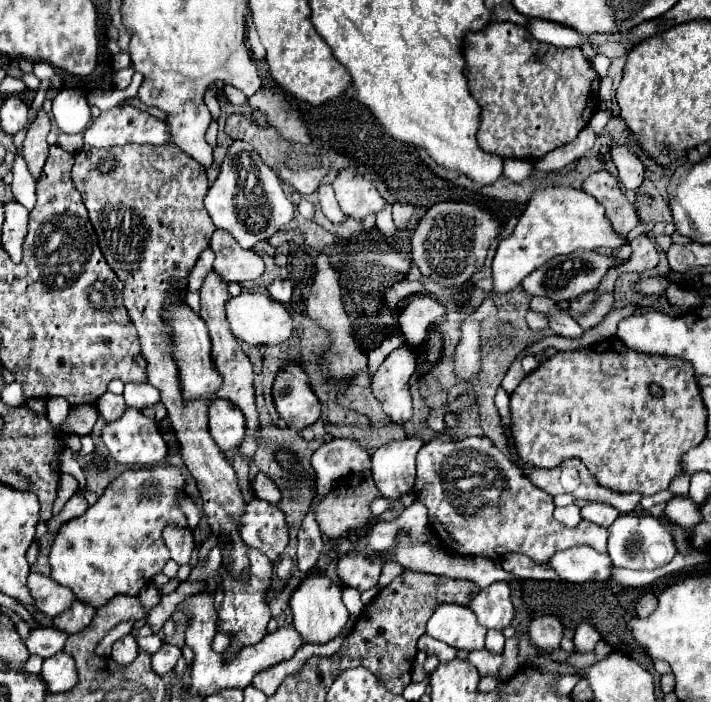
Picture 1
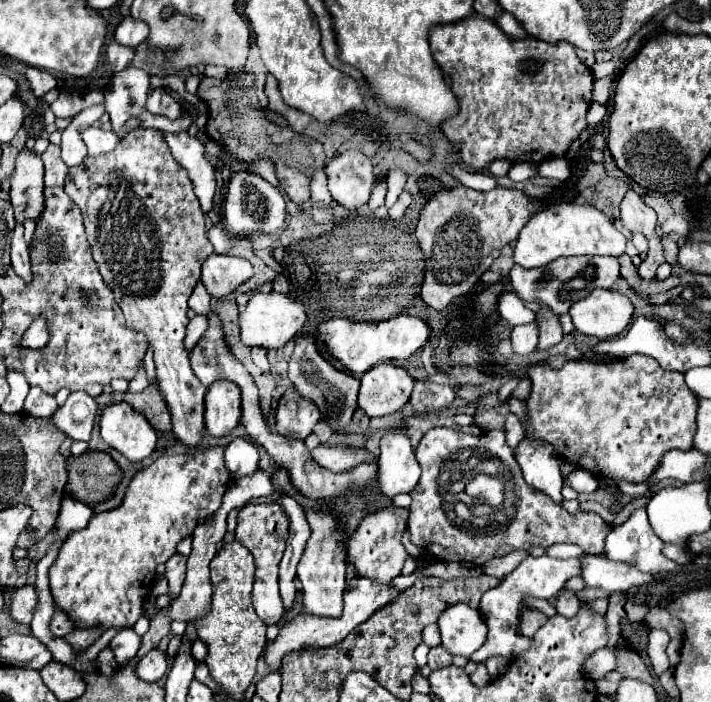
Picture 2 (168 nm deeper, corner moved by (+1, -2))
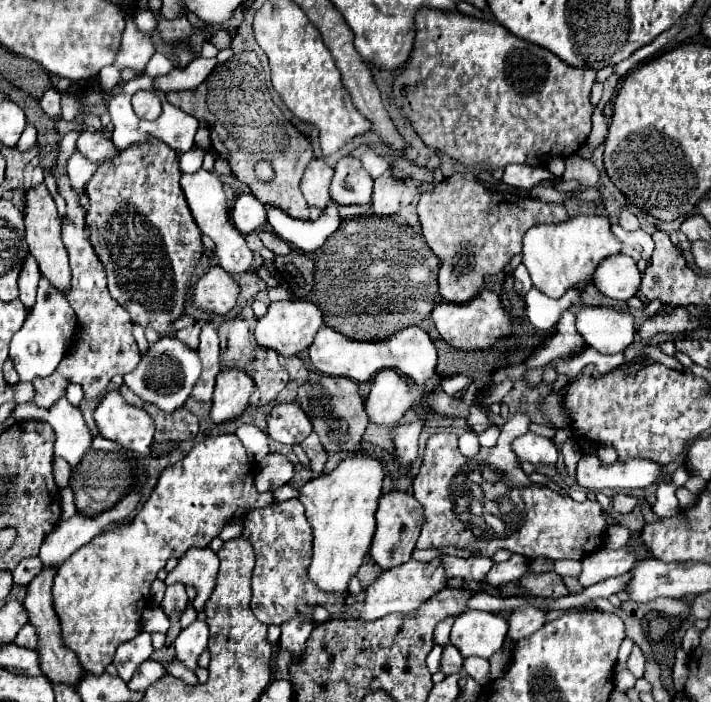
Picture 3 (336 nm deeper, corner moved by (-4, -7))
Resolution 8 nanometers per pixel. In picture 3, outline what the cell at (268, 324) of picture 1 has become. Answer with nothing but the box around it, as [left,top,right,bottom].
[255,299,323,357]

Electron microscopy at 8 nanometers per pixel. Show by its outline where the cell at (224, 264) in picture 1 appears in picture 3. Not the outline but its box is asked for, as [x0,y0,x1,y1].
[193,265,241,315]

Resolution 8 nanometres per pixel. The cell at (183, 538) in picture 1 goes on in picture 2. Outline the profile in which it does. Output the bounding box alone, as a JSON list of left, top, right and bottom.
[166,554,186,602]

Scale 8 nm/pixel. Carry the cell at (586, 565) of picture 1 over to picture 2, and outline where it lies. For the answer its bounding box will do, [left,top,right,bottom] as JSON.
[582,556,656,592]

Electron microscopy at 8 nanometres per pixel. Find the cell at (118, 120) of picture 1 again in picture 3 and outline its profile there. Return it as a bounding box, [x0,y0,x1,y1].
[77,131,117,163]

